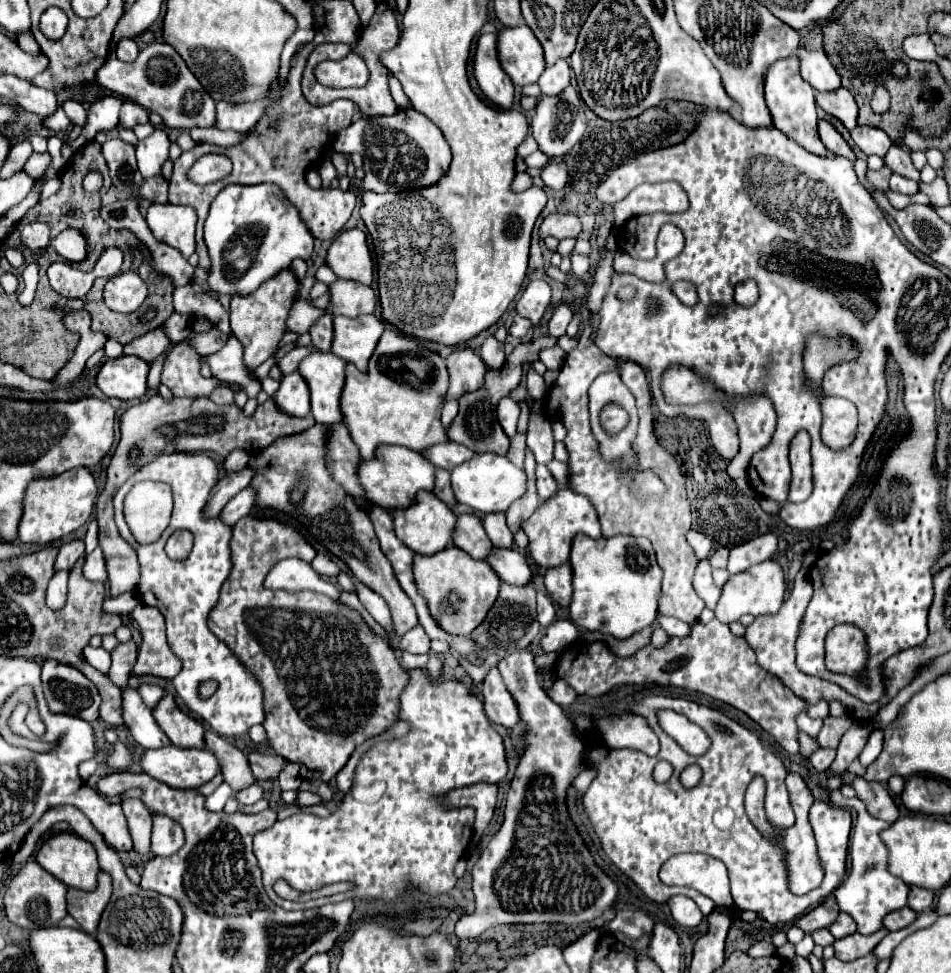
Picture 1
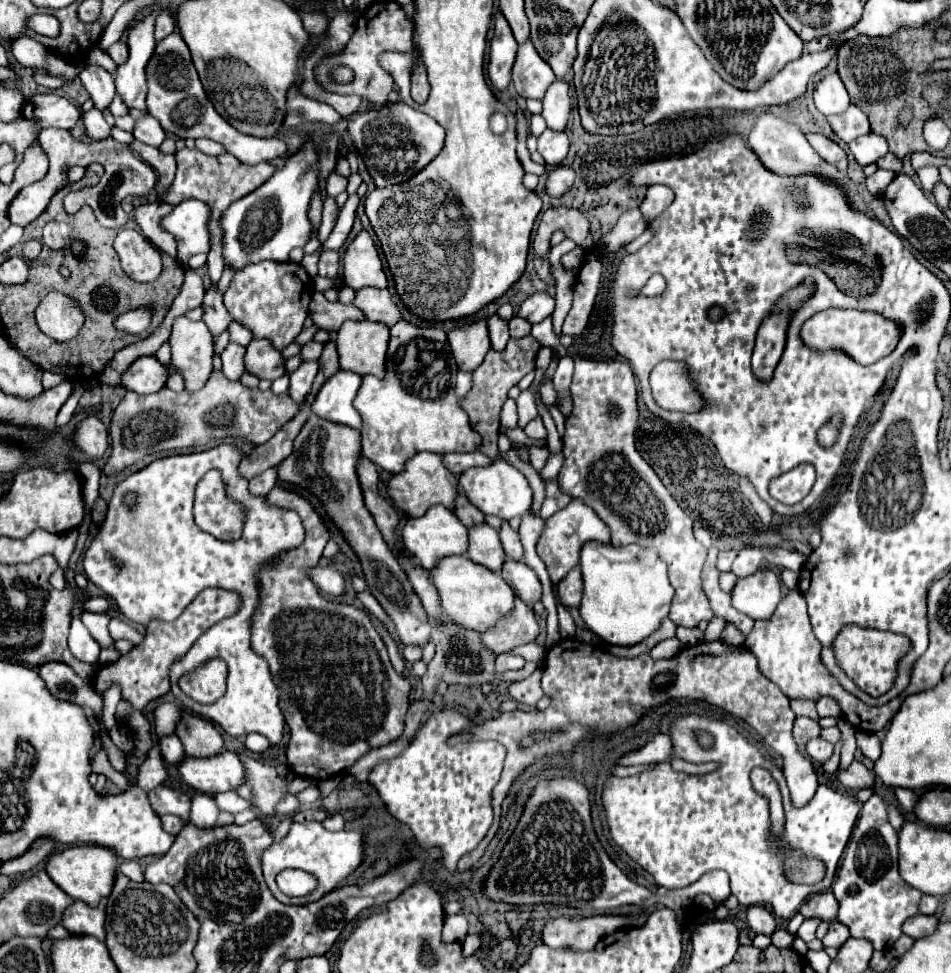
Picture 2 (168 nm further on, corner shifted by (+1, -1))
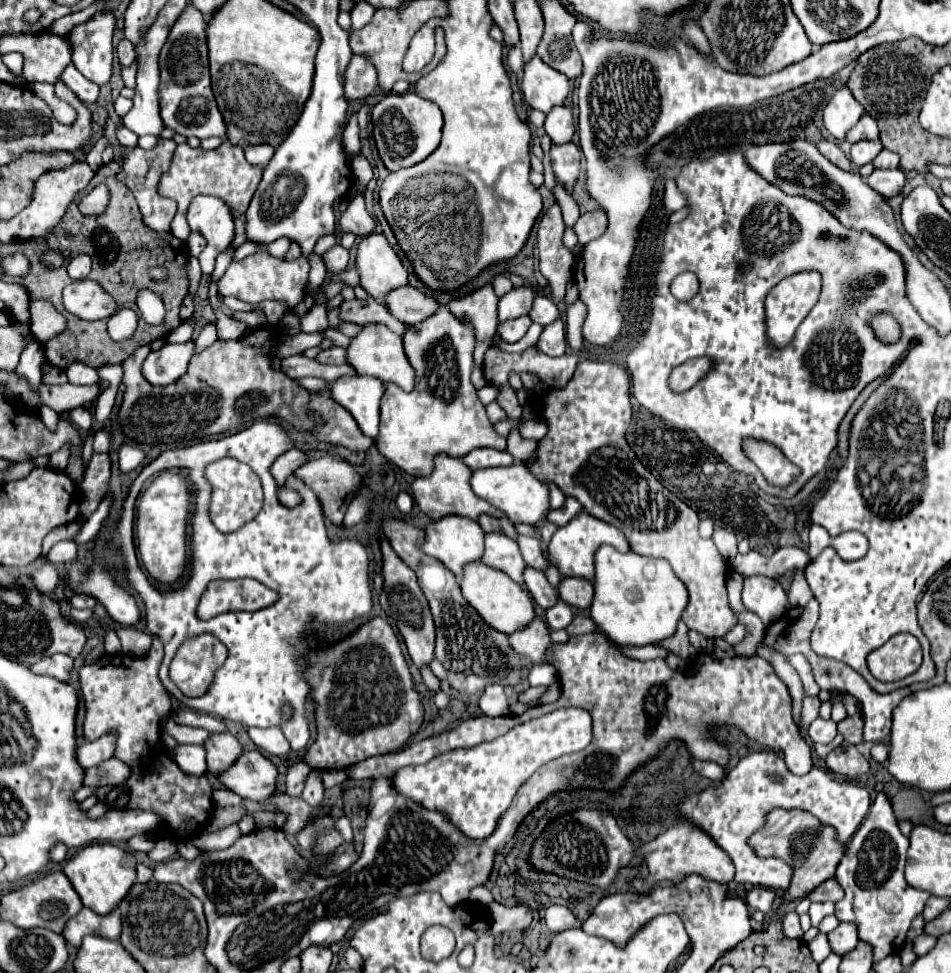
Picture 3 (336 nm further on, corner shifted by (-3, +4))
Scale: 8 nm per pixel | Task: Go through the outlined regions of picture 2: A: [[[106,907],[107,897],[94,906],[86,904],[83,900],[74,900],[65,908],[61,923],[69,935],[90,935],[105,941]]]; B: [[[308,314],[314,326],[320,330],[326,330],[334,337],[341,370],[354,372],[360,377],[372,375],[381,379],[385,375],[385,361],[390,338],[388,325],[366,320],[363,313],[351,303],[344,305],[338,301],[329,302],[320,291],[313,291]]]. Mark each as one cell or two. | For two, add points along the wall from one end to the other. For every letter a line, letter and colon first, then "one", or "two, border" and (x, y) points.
A: one
B: two, border (364, 319), (346, 319), (334, 333), (334, 336)

